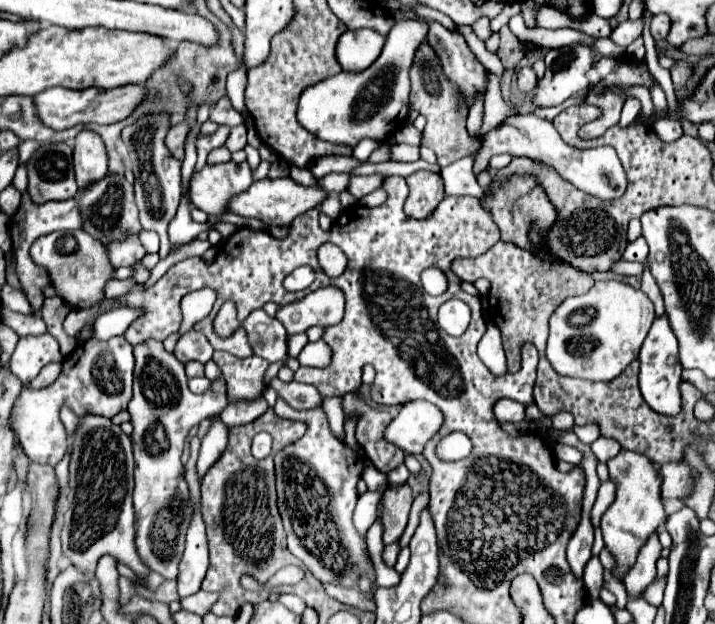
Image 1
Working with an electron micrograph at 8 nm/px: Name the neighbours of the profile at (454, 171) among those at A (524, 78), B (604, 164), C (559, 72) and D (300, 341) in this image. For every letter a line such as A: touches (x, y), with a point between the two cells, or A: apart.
A: apart
B: touches (473, 166)
C: apart
D: apart

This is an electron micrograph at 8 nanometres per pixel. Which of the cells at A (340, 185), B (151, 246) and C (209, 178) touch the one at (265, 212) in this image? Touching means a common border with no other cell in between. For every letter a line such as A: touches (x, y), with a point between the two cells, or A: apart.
A: touches (322, 189)
B: apart
C: touches (238, 195)

